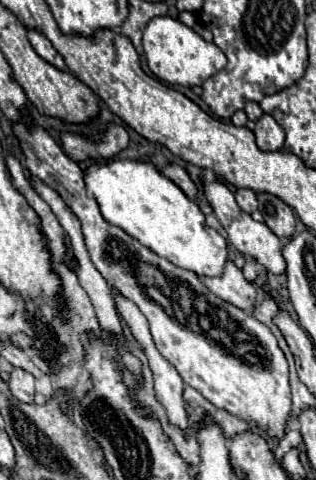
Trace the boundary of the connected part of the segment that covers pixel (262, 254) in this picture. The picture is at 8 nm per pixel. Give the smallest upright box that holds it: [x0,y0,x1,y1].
[201,175,285,273]

